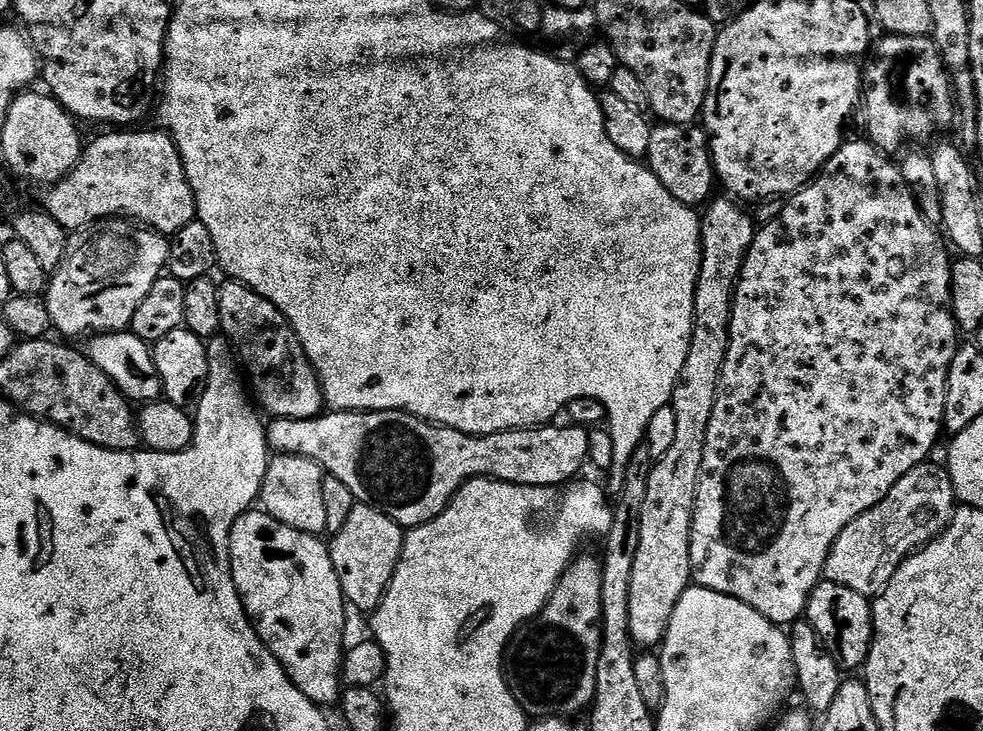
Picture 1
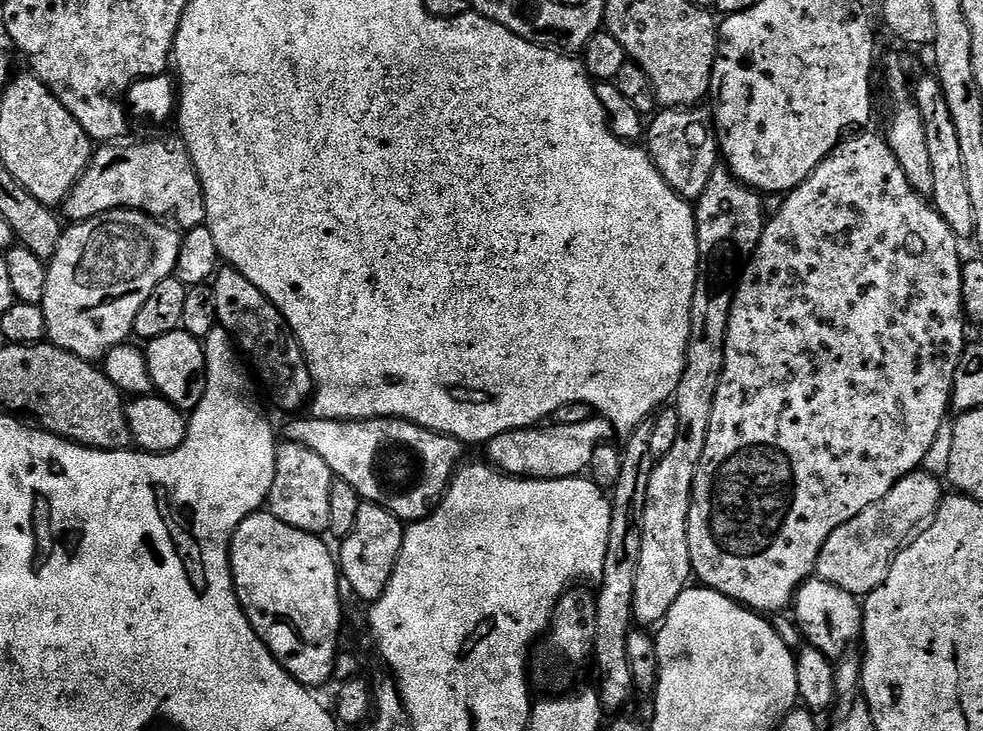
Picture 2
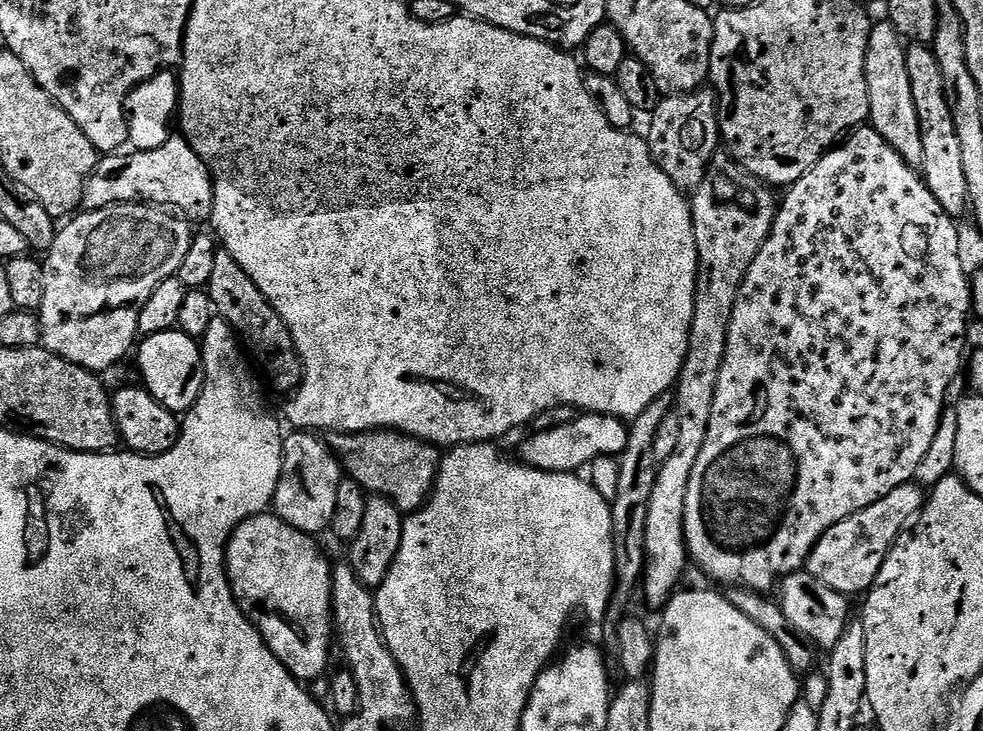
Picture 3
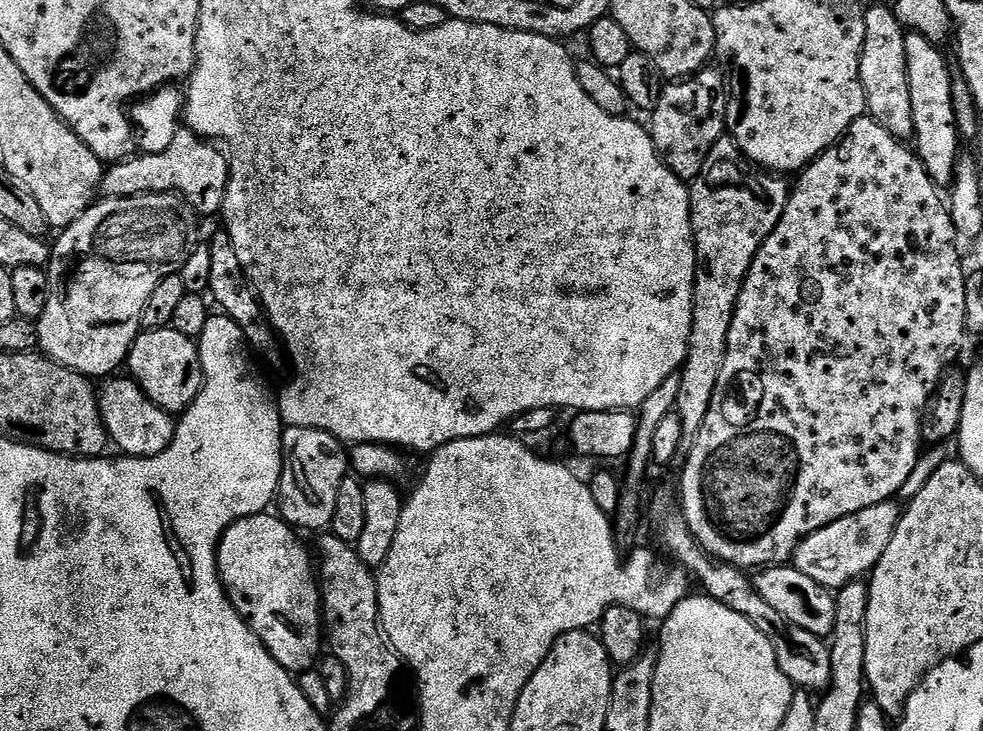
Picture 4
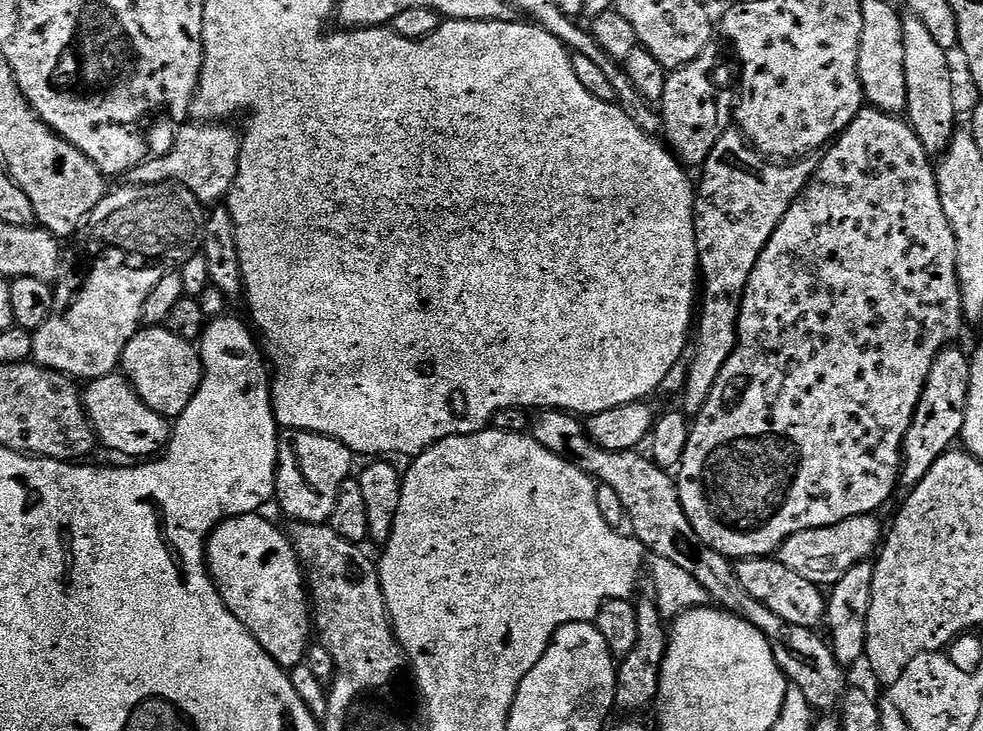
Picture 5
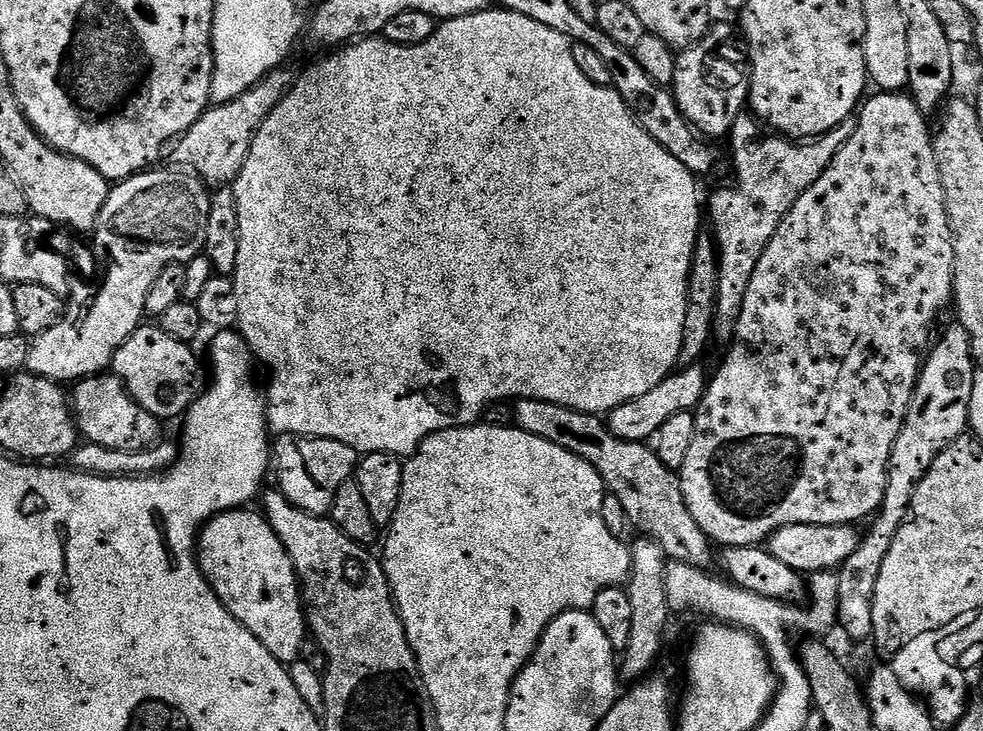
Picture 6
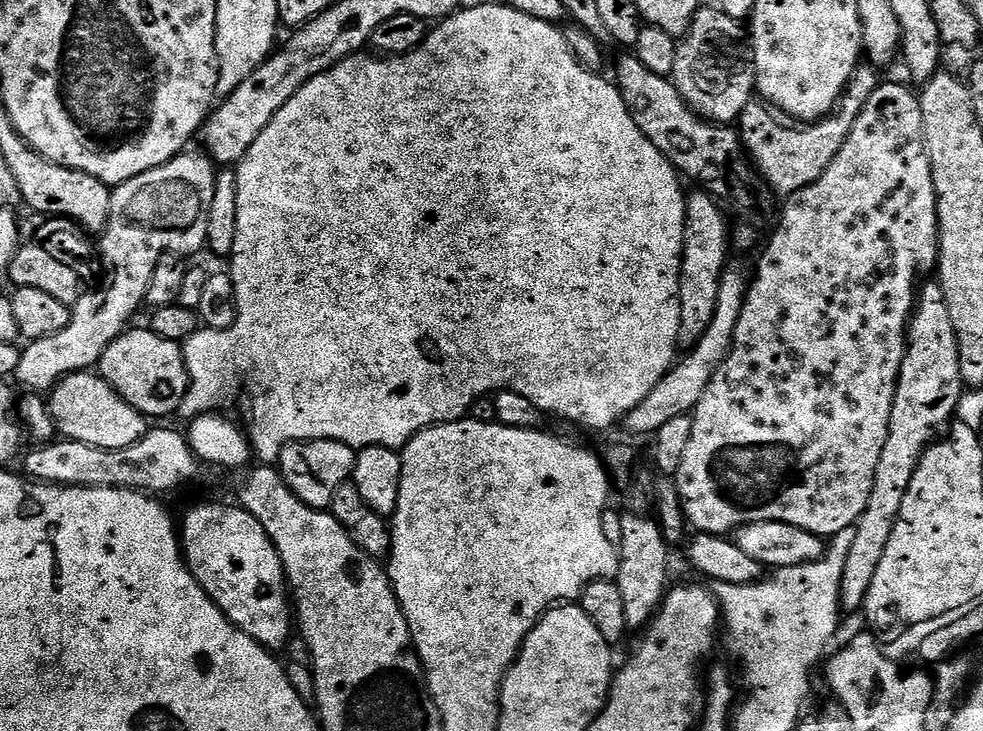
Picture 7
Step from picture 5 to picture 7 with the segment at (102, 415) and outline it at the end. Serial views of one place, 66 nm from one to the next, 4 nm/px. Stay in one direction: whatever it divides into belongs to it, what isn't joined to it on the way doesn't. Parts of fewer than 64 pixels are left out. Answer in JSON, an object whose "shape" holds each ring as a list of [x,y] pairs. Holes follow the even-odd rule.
{"shape":[[[92,370],[71,372],[69,376],[63,376],[56,387],[51,389],[46,403],[56,424],[56,431],[63,439],[86,442],[86,446],[98,446],[102,450],[122,450],[122,446],[134,446],[134,442],[145,436],[150,427],[149,417],[134,410],[134,406],[130,406],[130,402],[126,402],[126,398],[122,398],[118,390],[110,386],[110,382],[106,382]]]}

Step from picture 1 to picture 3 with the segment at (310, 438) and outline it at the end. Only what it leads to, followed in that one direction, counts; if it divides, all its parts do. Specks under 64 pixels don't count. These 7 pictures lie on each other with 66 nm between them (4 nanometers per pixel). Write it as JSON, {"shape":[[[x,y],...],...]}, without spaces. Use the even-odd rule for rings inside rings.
{"shape":[[[590,412],[580,414],[576,421],[564,426],[557,426],[552,430],[533,431],[529,440],[520,444],[519,459],[543,472],[579,473],[587,469],[596,458],[603,456],[619,457],[626,450],[628,424],[620,421],[616,414]],[[341,432],[333,435],[330,447],[340,461],[341,469],[357,480],[372,496],[385,496],[401,513],[411,514],[423,508],[436,486],[442,452],[435,444],[427,444],[405,432]]]}

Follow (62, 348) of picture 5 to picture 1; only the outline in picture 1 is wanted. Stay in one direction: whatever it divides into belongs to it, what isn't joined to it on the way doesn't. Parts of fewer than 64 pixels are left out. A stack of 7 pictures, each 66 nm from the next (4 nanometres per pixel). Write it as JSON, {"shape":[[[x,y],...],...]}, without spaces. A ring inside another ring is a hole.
{"shape":[[[123,218],[102,220],[77,236],[69,243],[62,266],[48,281],[46,299],[53,329],[64,338],[131,329],[134,310],[150,294],[150,286],[165,275],[169,237]]]}

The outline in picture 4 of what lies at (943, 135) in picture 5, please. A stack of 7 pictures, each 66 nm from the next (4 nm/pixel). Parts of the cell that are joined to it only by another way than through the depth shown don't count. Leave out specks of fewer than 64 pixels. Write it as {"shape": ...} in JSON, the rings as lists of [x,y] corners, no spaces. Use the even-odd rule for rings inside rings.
{"shape":[[[907,33],[906,74],[910,78],[910,107],[914,113],[914,151],[932,181],[937,186],[948,186],[956,178],[956,166],[962,156],[962,137],[954,118],[954,68],[940,52],[943,52],[941,45],[932,44],[922,38],[922,34]]]}

